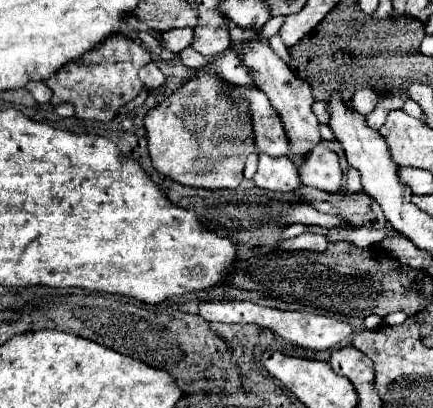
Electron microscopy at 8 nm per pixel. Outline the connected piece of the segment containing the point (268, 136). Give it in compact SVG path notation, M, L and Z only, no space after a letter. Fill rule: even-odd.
M239 87L237 95L245 97L251 105L251 117L253 117L253 131L255 131L255 143L261 153L267 153L269 157L289 157L289 137L285 137L285 127L281 125L279 113L269 105L269 99L259 89Z

